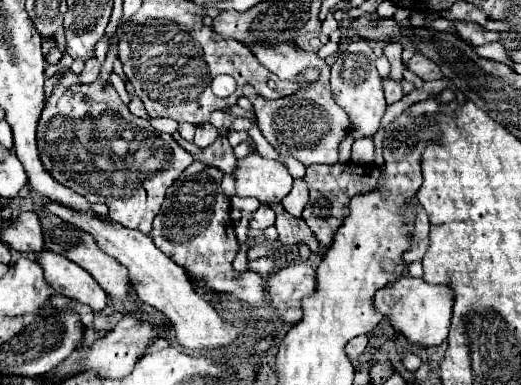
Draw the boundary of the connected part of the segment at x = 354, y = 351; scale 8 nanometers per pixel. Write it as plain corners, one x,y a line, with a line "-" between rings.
357,336
353,338
349,344
347,344
347,356
351,362
357,362
359,356
365,352
365,346
367,346
367,336

